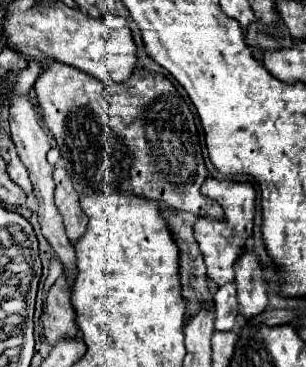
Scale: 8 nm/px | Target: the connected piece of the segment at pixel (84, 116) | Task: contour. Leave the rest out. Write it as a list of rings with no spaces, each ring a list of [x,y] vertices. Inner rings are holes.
[[[59,62],[45,64],[43,74],[35,82],[37,104],[45,126],[61,150],[65,170],[85,190],[105,192],[111,188],[119,192],[131,192],[135,196],[161,202],[177,212],[223,220],[223,208],[215,200],[203,196],[199,190],[207,178],[207,170],[189,104],[177,94],[175,86],[167,78],[149,74],[149,82],[141,82],[141,74],[143,70],[137,70],[127,82],[109,86],[103,80],[93,78],[91,74],[85,74],[73,66]]]

